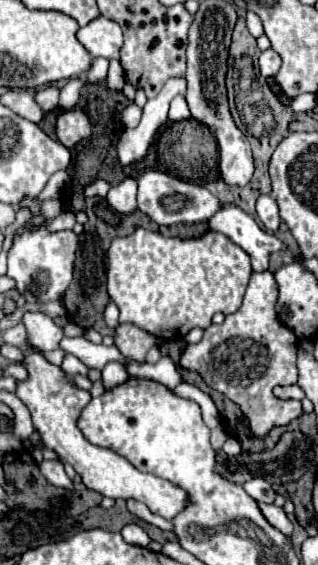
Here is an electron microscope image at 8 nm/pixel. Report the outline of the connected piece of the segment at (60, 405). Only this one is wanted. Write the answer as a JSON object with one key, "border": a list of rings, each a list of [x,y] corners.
{"border":[[[27,346],[23,352],[27,356],[25,368],[29,372],[29,380],[17,384],[17,396],[29,408],[33,426],[41,436],[41,446],[33,450],[33,458],[37,460],[37,464],[43,460],[43,454],[41,454],[43,448],[49,448],[57,452],[61,460],[65,460],[67,464],[75,468],[75,472],[83,478],[83,484],[89,490],[95,490],[101,496],[109,496],[115,500],[117,498],[141,500],[147,504],[153,514],[159,514],[167,520],[171,520],[175,514],[179,514],[187,506],[187,494],[181,488],[173,486],[171,482],[159,476],[139,472],[131,462],[127,462],[113,450],[105,450],[87,442],[83,432],[77,428],[77,418],[79,418],[79,412],[89,404],[91,394],[87,390],[75,388],[67,380],[65,372],[59,366],[49,364],[33,346]]]}

